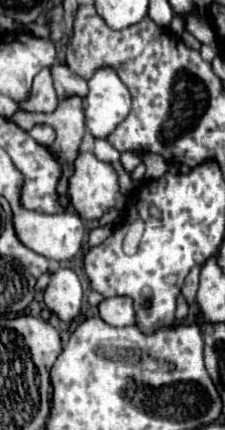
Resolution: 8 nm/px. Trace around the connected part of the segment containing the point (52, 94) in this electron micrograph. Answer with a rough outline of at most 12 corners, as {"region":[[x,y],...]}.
{"region":[[46,67],[34,77],[28,101],[20,109],[52,113],[58,97],[52,71]]}

